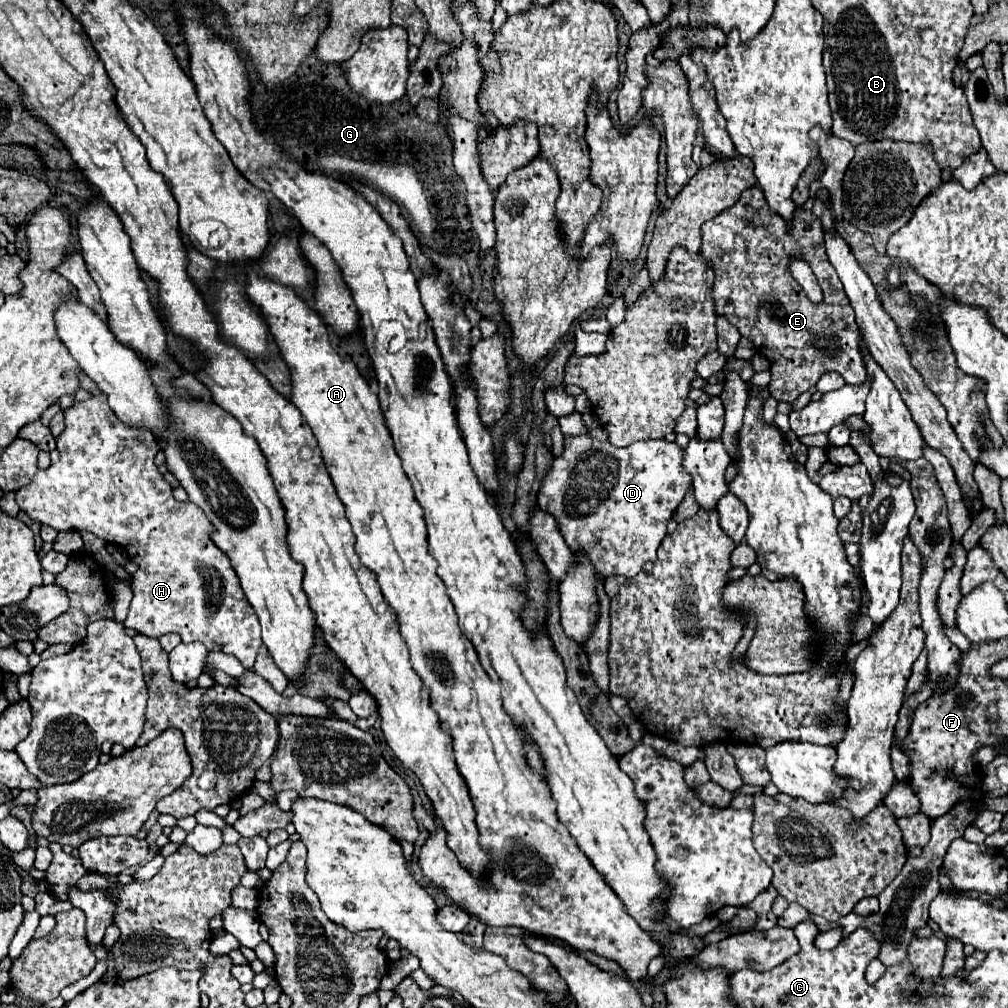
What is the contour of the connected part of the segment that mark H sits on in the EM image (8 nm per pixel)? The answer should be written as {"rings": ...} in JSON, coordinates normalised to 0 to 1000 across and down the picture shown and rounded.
{"rings":[[[97,390],[97,392],[89,392],[89,396],[85,398],[75,398],[71,404],[67,404],[63,408],[63,414],[65,414],[65,426],[63,430],[56,436],[56,445],[60,449],[60,457],[50,461],[48,465],[44,467],[38,467],[32,475],[32,479],[28,479],[26,483],[22,483],[18,489],[16,489],[16,499],[20,501],[20,505],[24,509],[28,509],[30,515],[38,517],[38,519],[46,519],[50,523],[54,523],[56,527],[79,527],[79,525],[85,525],[93,531],[97,531],[99,535],[103,535],[105,539],[111,539],[111,541],[117,541],[121,543],[121,547],[127,551],[127,555],[131,555],[133,559],[137,559],[137,566],[131,570],[131,586],[133,586],[133,594],[129,598],[129,608],[127,608],[127,614],[123,616],[125,622],[133,624],[135,628],[139,630],[145,630],[145,632],[161,632],[165,628],[177,628],[181,632],[183,638],[192,638],[192,636],[198,636],[204,640],[206,646],[220,646],[220,648],[228,648],[232,650],[244,664],[250,664],[252,662],[252,656],[254,656],[254,650],[256,650],[256,644],[260,640],[260,634],[258,634],[258,618],[256,618],[256,612],[252,610],[252,604],[248,602],[238,578],[236,578],[236,570],[232,570],[232,564],[228,563],[228,555],[224,555],[224,551],[220,551],[220,547],[216,547],[216,543],[210,539],[210,535],[206,533],[208,527],[210,527],[210,519],[204,515],[202,507],[198,503],[194,503],[192,499],[188,497],[175,497],[173,491],[171,491],[171,483],[163,477],[161,469],[157,467],[155,459],[153,459],[153,451],[157,449],[157,438],[155,434],[151,432],[151,428],[147,426],[141,426],[141,424],[131,424],[131,422],[125,422],[121,420],[113,408],[109,406],[107,398],[105,398],[105,392]]]}

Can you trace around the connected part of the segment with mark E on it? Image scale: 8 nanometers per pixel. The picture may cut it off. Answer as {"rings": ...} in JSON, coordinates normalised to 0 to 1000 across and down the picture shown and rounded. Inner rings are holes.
{"rings":[[[752,186],[740,188],[728,205],[696,223],[694,253],[704,259],[710,271],[706,287],[710,311],[732,324],[734,332],[742,334],[750,348],[764,358],[766,378],[762,386],[768,396],[780,400],[790,398],[819,368],[833,370],[843,382],[859,376],[859,360],[851,352],[853,328],[847,318],[847,309],[831,271],[819,255],[815,221],[808,211],[790,205],[784,227],[772,211],[764,209]],[[796,245],[808,245],[808,265],[812,267],[812,283],[817,291],[813,301],[784,297],[782,263],[784,255],[798,257]]]}

